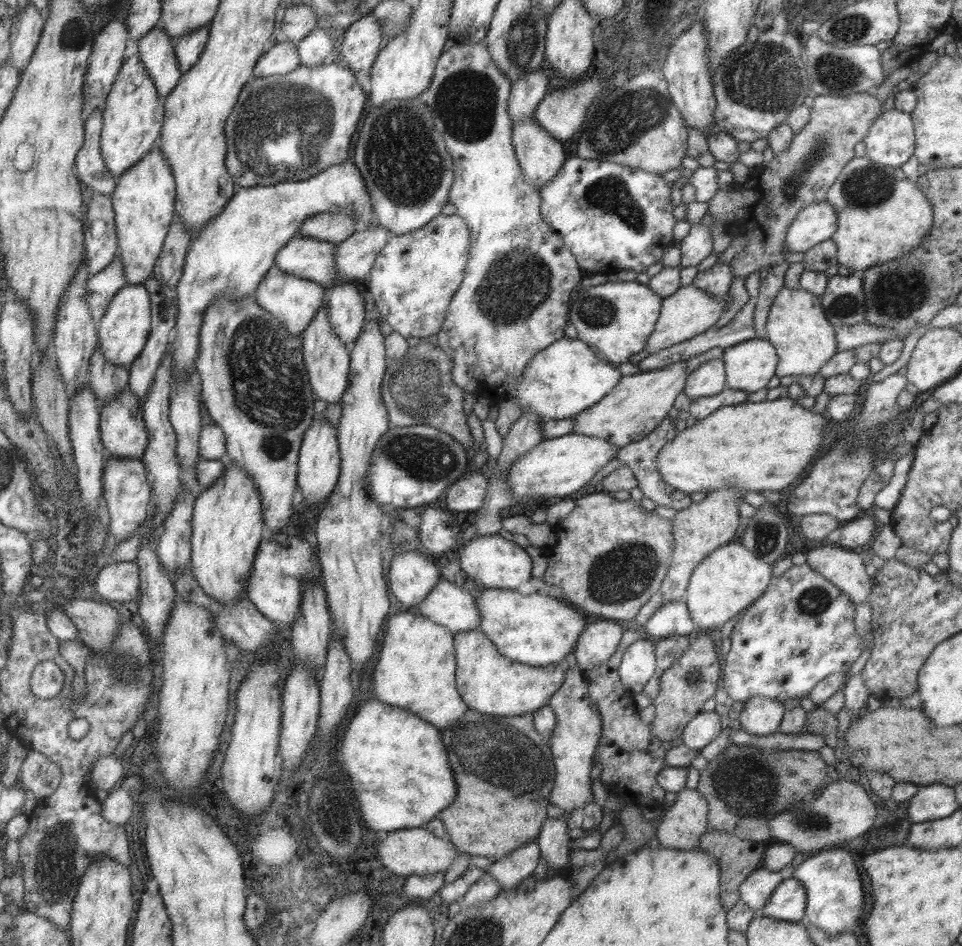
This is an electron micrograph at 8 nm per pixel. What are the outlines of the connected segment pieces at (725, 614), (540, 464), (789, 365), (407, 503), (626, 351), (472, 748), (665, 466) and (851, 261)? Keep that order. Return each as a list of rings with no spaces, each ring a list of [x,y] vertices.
[[[739,541],[714,550],[694,568],[684,598],[692,621],[709,632],[719,630],[746,608],[752,607],[770,585],[773,565],[757,558]]]
[[[568,433],[552,439],[542,439],[512,463],[505,478],[515,502],[527,496],[558,500],[578,492],[594,475],[602,473],[608,462],[617,455],[618,449],[608,440],[582,434]]]
[[[784,286],[780,289],[770,307],[765,329],[768,342],[774,346],[778,355],[779,361],[775,372],[776,381],[782,376],[796,378],[800,375],[811,377],[818,375],[820,367],[838,352],[838,349],[836,349],[838,343],[836,343],[835,327],[826,318],[826,313],[821,305],[821,297],[804,290],[802,287],[795,290]]]
[[[424,424],[402,427],[390,425],[388,432],[376,443],[366,480],[371,497],[381,506],[391,504],[394,510],[416,507],[423,509],[430,503],[441,501],[446,487],[464,474],[466,466],[466,448],[446,432]]]
[[[614,277],[598,286],[585,285],[571,294],[569,322],[577,330],[577,338],[598,352],[610,363],[629,361],[632,354],[646,348],[648,337],[660,316],[663,297],[648,285],[636,281],[621,281]]]
[[[468,709],[460,719],[453,722],[449,727],[441,729],[441,741],[446,748],[446,754],[450,758],[450,768],[457,784],[457,793],[452,804],[449,804],[438,816],[439,820],[444,824],[447,830],[449,841],[459,850],[460,853],[468,853],[474,856],[488,857],[490,863],[501,859],[503,856],[510,854],[513,850],[521,847],[523,844],[536,841],[540,834],[540,829],[547,820],[548,806],[550,806],[550,793],[555,783],[557,769],[555,768],[553,754],[548,743],[548,739],[540,734],[534,728],[532,720],[533,713],[524,713],[520,716],[498,716],[487,715],[481,712]]]
[[[790,397],[762,402],[744,402],[721,406],[690,427],[681,427],[680,432],[657,454],[657,469],[662,478],[678,490],[689,495],[738,487],[748,490],[784,490],[800,480],[806,466],[815,460],[822,448],[822,426],[830,419],[823,413],[814,413],[796,403]]]
[[[867,156],[854,157],[844,166],[828,189],[824,202],[834,207],[837,217],[836,232],[831,236],[837,246],[837,261],[844,264],[853,274],[910,252],[925,239],[934,222],[930,201],[921,190],[918,190],[915,182],[904,175],[900,167],[884,167],[883,164],[872,162]]]

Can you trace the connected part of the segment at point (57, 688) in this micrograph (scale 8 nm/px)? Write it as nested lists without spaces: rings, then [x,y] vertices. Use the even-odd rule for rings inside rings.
[[[38,664],[30,678],[30,692],[37,697],[52,698],[62,692],[65,674],[58,664]]]

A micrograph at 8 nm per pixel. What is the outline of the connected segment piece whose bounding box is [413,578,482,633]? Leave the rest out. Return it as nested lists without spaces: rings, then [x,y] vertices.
[[[442,578],[413,611],[452,633],[474,630],[482,622],[475,600],[472,593]]]

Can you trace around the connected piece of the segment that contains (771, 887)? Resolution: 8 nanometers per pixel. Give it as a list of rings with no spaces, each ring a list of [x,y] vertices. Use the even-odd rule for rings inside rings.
[[[760,866],[739,884],[741,899],[755,910],[756,915],[761,915],[764,904],[782,881],[780,871]]]

